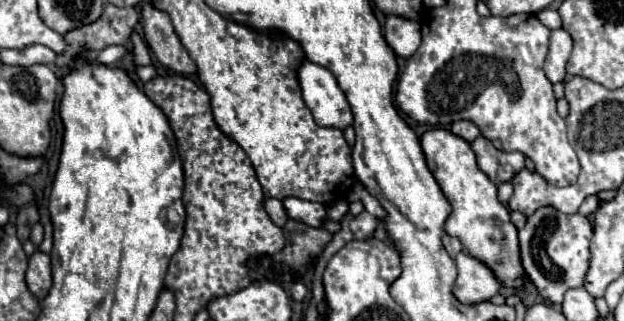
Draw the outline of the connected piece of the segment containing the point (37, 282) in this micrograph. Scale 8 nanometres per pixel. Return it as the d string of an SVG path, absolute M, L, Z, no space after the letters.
M35 251L29 257L27 269L27 287L37 299L43 299L51 287L51 257L43 251Z

